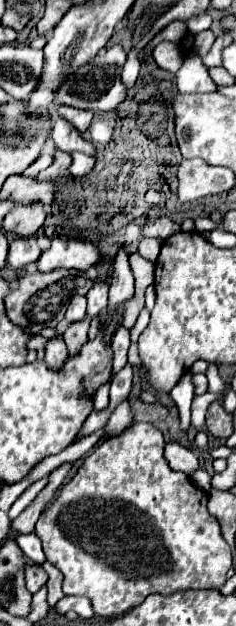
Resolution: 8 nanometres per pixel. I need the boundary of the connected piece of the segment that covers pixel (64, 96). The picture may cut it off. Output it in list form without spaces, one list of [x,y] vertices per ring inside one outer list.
[[[115,44],[111,48],[107,48],[105,52],[97,54],[93,60],[89,60],[87,64],[79,66],[73,74],[69,74],[65,78],[65,82],[57,88],[55,94],[55,104],[63,104],[63,106],[71,106],[71,108],[79,108],[79,110],[99,110],[99,112],[115,112],[117,106],[127,98],[127,86],[121,82],[121,72],[123,72],[123,64],[127,60],[125,50]]]

